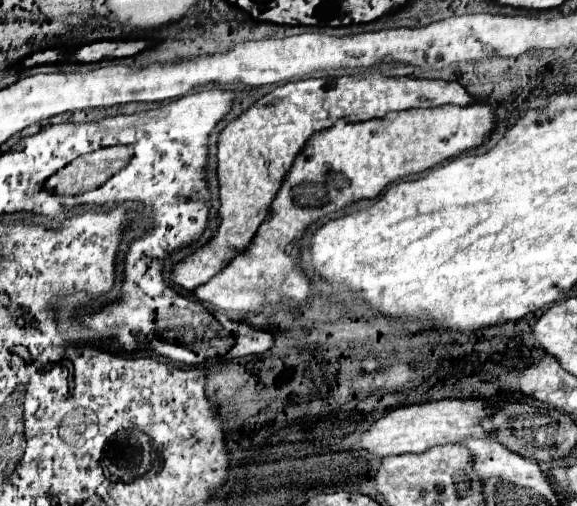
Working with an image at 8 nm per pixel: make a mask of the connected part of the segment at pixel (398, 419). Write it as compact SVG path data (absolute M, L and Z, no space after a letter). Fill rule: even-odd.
M445 398L445 400L435 400L435 402L401 406L381 418L377 418L365 432L361 432L359 444L363 450L367 450L371 454L391 456L391 454L405 454L405 452L423 452L437 444L463 442L469 436L487 438L491 434L487 434L479 426L479 418L483 414L487 414L487 406L481 400Z

